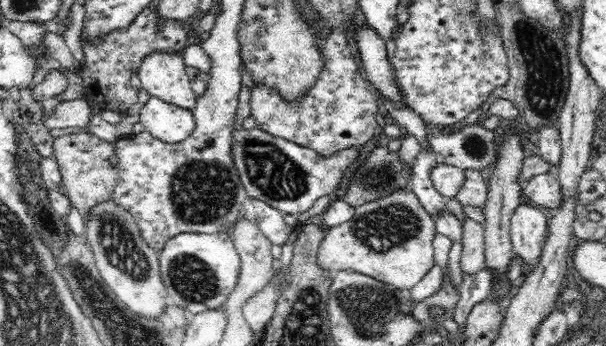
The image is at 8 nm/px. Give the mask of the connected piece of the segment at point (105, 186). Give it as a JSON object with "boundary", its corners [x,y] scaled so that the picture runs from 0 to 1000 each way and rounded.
{"boundary":[[[139,382],[94,396],[87,425],[86,445],[96,471],[111,572],[117,578],[137,636],[145,636],[149,607],[155,595],[186,572],[195,512],[190,413],[168,405],[149,382]]]}

